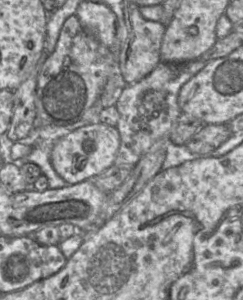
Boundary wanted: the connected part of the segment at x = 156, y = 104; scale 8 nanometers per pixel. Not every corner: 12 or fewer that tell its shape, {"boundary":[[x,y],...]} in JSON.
{"boundary":[[160,61],[115,104],[115,166],[169,138],[180,89],[206,63]]}

